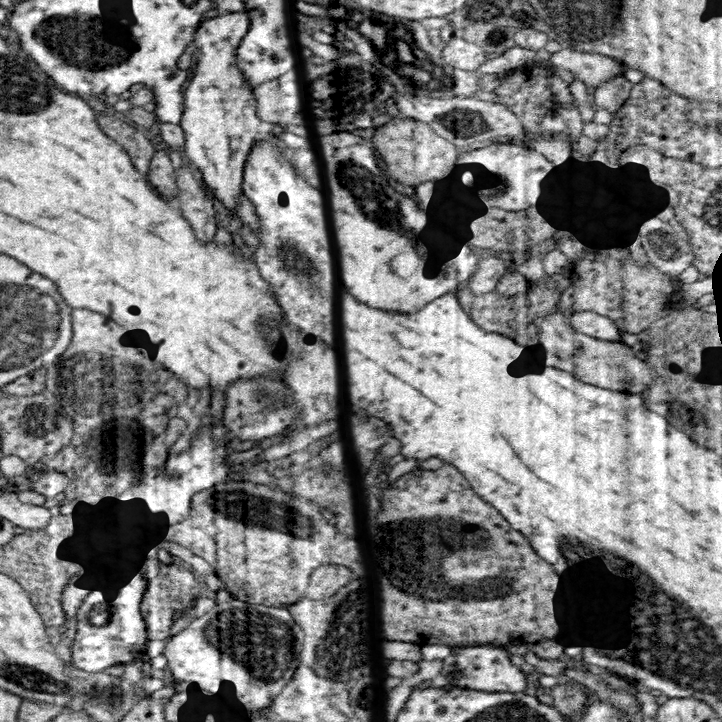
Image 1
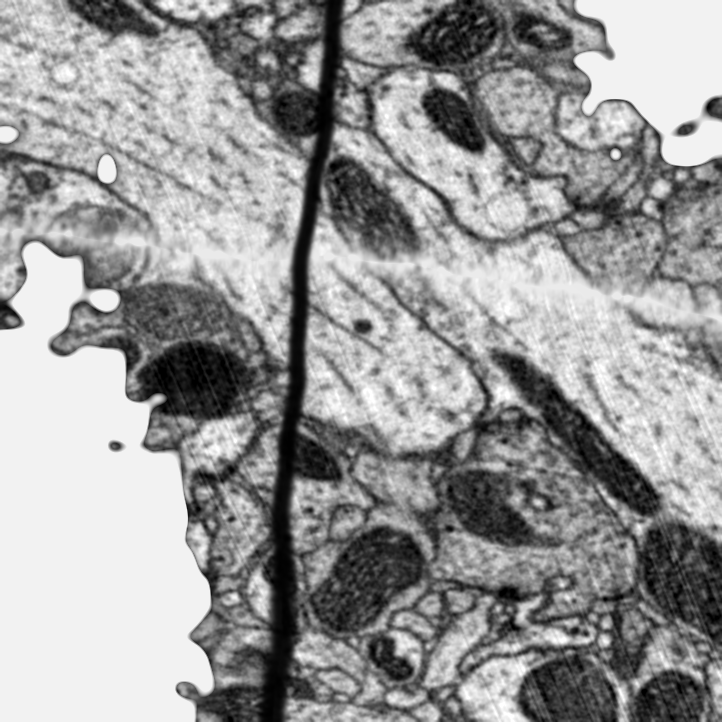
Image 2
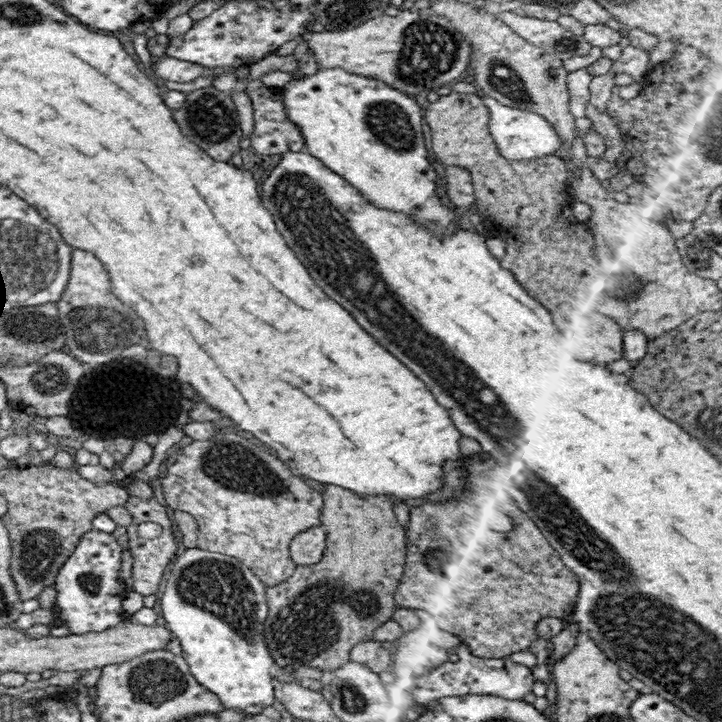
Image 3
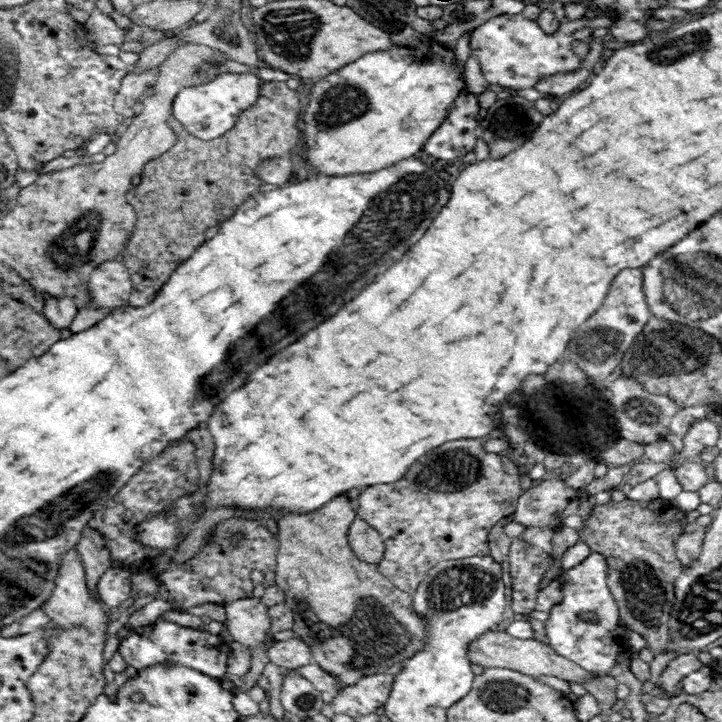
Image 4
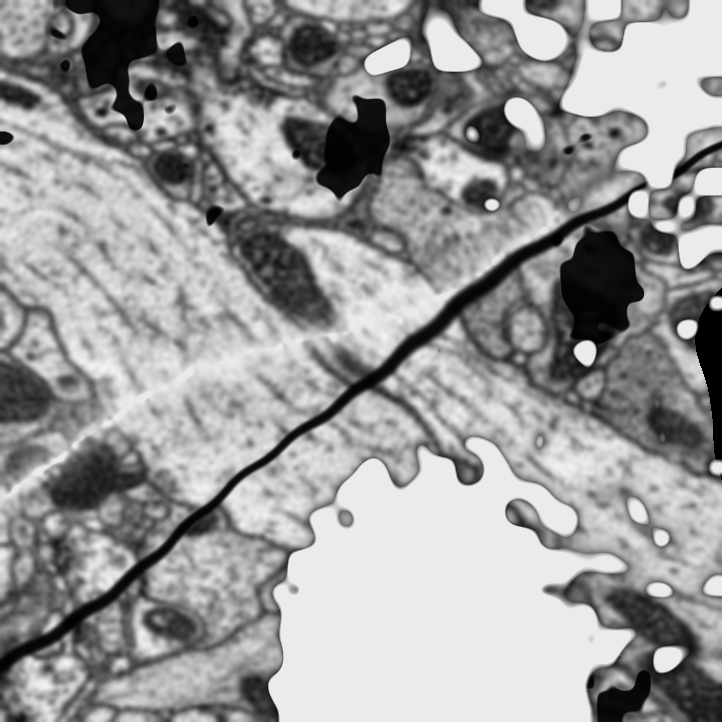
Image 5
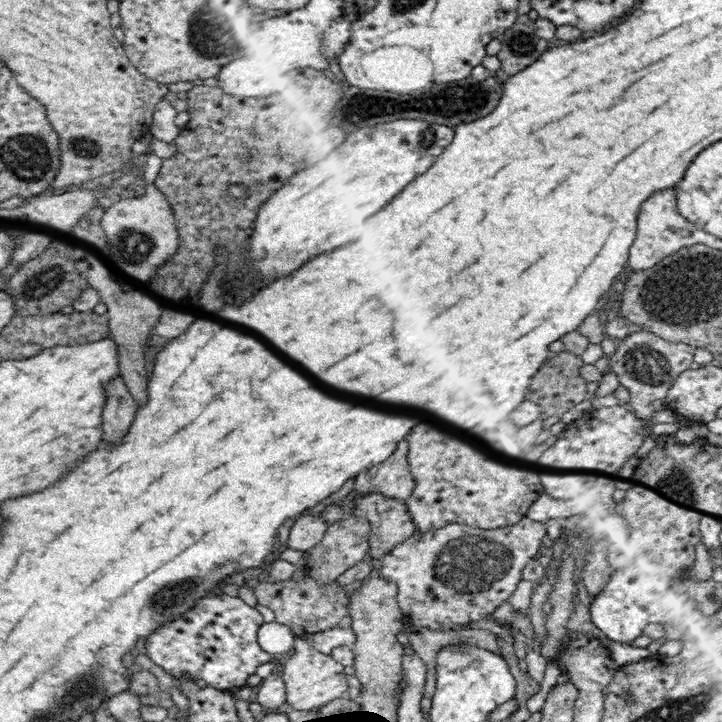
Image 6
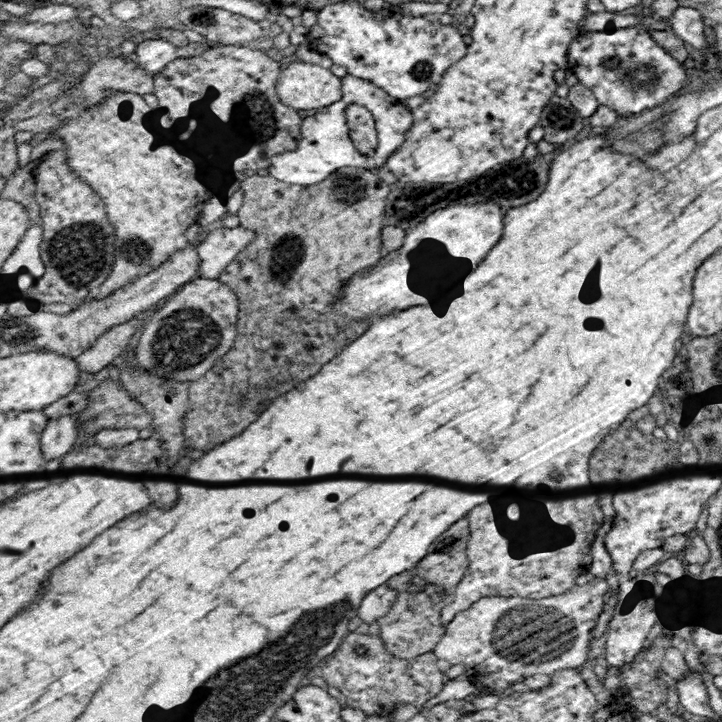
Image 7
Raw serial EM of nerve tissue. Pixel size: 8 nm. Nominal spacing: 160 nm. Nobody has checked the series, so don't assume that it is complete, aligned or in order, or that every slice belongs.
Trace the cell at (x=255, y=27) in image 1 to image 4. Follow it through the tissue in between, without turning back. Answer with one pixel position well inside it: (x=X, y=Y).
(x=513, y=53)

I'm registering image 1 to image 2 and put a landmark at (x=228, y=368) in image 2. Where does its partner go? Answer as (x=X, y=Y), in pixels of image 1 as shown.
(x=148, y=434)

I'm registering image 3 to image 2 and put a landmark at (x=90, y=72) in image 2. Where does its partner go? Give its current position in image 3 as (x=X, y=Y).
(x=15, y=86)

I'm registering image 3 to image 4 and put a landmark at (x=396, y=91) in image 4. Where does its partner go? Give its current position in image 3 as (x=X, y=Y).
(x=324, y=95)

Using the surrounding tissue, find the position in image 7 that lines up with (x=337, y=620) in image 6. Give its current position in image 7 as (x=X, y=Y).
(x=406, y=695)

